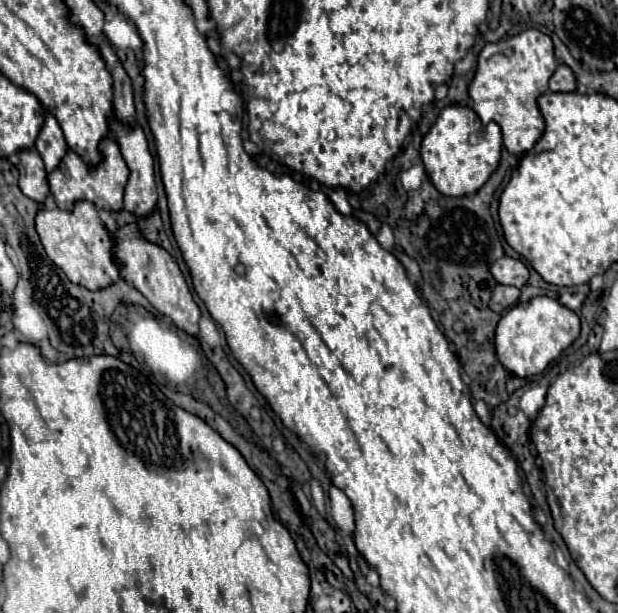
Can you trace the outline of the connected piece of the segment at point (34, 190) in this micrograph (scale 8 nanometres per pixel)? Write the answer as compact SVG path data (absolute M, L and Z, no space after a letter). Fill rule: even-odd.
M22 149L18 151L18 171L20 171L20 189L30 199L42 203L46 199L48 183L46 183L46 169L44 161L34 149Z

